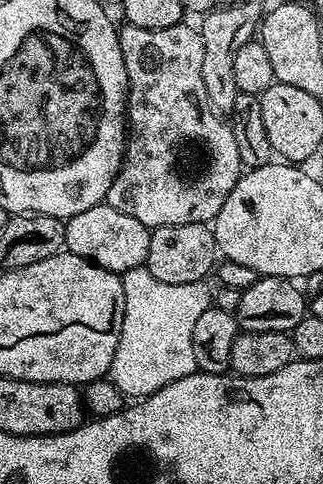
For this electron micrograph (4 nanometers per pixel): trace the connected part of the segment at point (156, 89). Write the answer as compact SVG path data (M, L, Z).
M182 21L171 25L167 29L143 29L135 24L126 22L119 31L119 43L125 61L125 72L129 78L127 92L127 142L125 155L121 158L121 168L117 171L115 181L111 185L107 196L108 206L119 209L131 217L138 219L144 227L154 228L163 225L187 225L188 223L212 224L213 219L223 209L223 201L227 201L227 193L235 189L238 179L243 174L243 164L239 157L239 145L235 145L235 133L232 126L209 103L207 91L204 89L202 64L204 43L201 40L200 30L196 26L188 27L188 22Z

